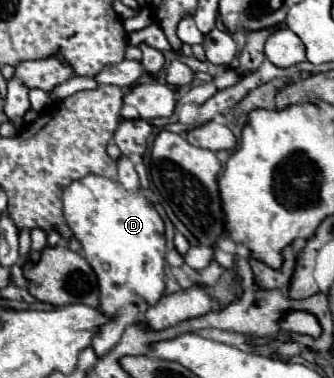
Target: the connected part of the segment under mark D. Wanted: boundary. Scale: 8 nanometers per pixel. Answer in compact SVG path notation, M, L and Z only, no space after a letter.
M86 175L64 189L64 219L72 235L82 245L82 255L96 271L100 287L100 311L116 315L112 323L104 323L92 339L96 355L110 351L122 331L140 321L140 307L144 303L156 303L164 297L164 263L166 263L166 239L164 221L150 197L140 189L136 195L128 195L118 181L104 179L100 175Z

